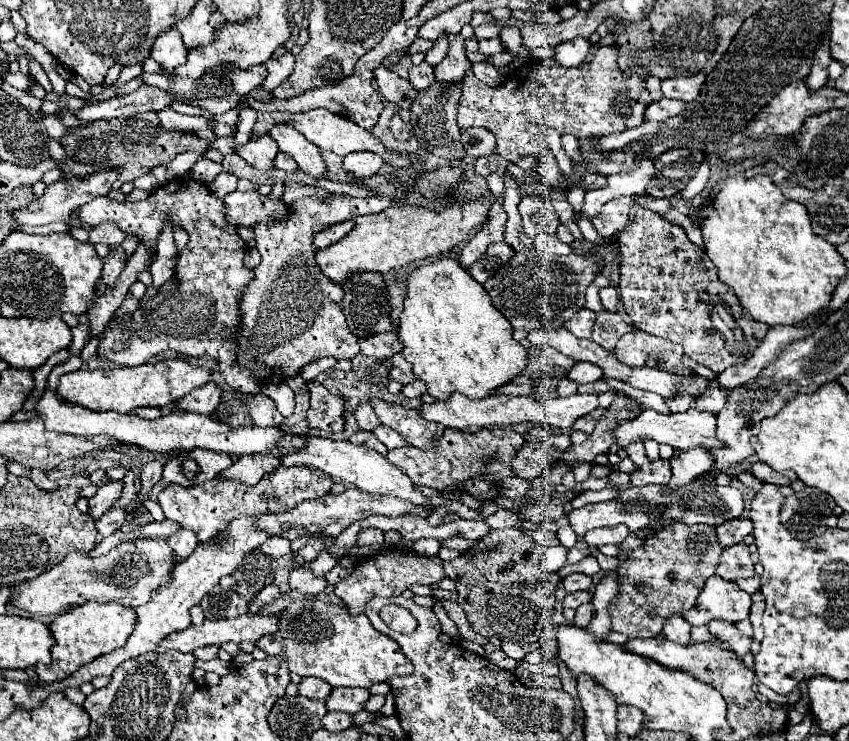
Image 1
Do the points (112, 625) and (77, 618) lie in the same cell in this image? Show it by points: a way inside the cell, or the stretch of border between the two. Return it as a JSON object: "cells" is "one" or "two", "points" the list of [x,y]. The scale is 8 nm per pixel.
{"cells":"one","points":[[95,623]]}

